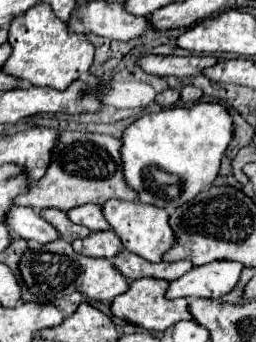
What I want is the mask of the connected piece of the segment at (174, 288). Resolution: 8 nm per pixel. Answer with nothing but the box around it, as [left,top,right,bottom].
[166,261,240,299]

